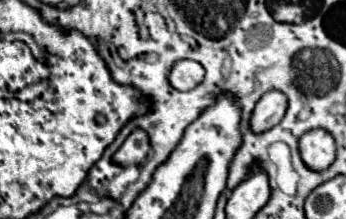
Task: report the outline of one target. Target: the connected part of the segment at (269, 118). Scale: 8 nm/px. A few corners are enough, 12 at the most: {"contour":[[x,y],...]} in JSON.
{"contour":[[266,92],[250,120],[254,132],[264,132],[284,118],[286,96]]}

